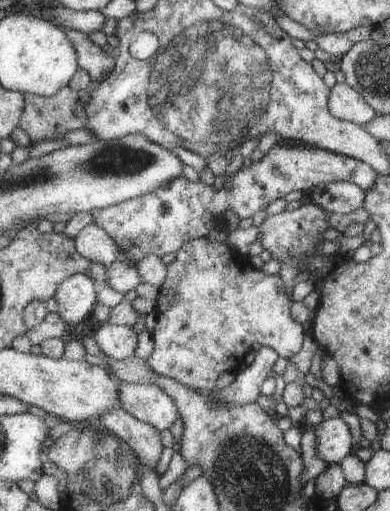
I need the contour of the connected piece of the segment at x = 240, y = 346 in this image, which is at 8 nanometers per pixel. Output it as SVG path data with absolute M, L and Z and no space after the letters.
M206 237L184 244L174 262L169 264L166 282L155 304L155 349L147 360L148 364L157 373L179 380L195 391L214 392L220 374L234 373L240 365L244 365L245 356L260 346L273 348L279 356L288 359L300 350L304 338L300 324L292 318L290 292L279 274L268 276L262 270L254 272L253 266L238 264L214 268L216 250L230 250L230 247L226 242L216 242Z

